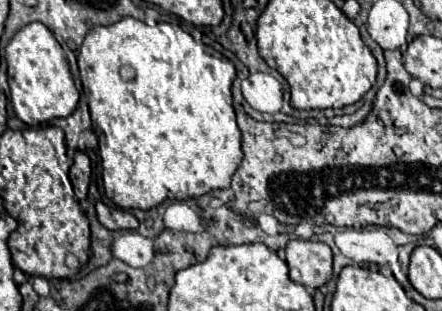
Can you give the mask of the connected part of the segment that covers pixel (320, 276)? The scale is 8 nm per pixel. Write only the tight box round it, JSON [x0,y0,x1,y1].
[285,240,333,288]

